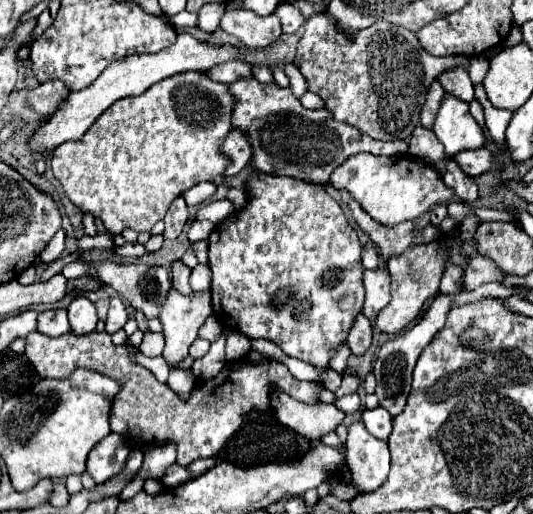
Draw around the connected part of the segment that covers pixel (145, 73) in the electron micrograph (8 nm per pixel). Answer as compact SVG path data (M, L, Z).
M178 34L174 46L170 46L170 48L166 48L162 52L140 54L140 56L134 56L134 58L126 58L122 62L114 62L114 66L108 66L92 86L88 86L84 90L78 90L78 92L72 92L70 98L66 100L66 106L62 106L62 110L58 110L58 114L54 118L50 118L46 124L42 124L40 130L34 134L34 138L30 140L30 146L34 150L38 172L44 174L44 170L46 170L44 154L48 150L54 150L62 142L78 140L92 126L92 122L106 108L110 108L116 100L126 98L126 96L138 96L144 90L148 90L152 84L156 84L156 82L160 82L160 80L164 80L168 76L188 72L188 70L204 72L204 70L210 70L212 66L218 66L218 64L228 62L228 60L238 60L238 58L240 58L240 54L232 46L216 48L212 44L198 42L190 34Z

